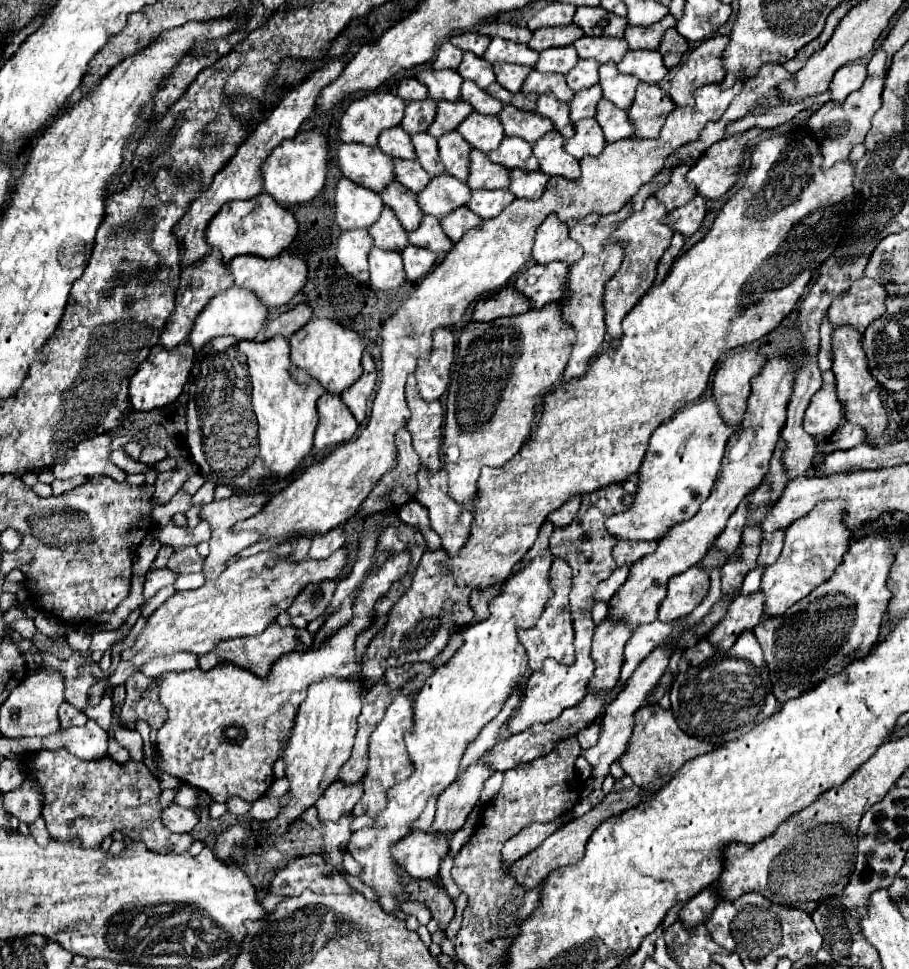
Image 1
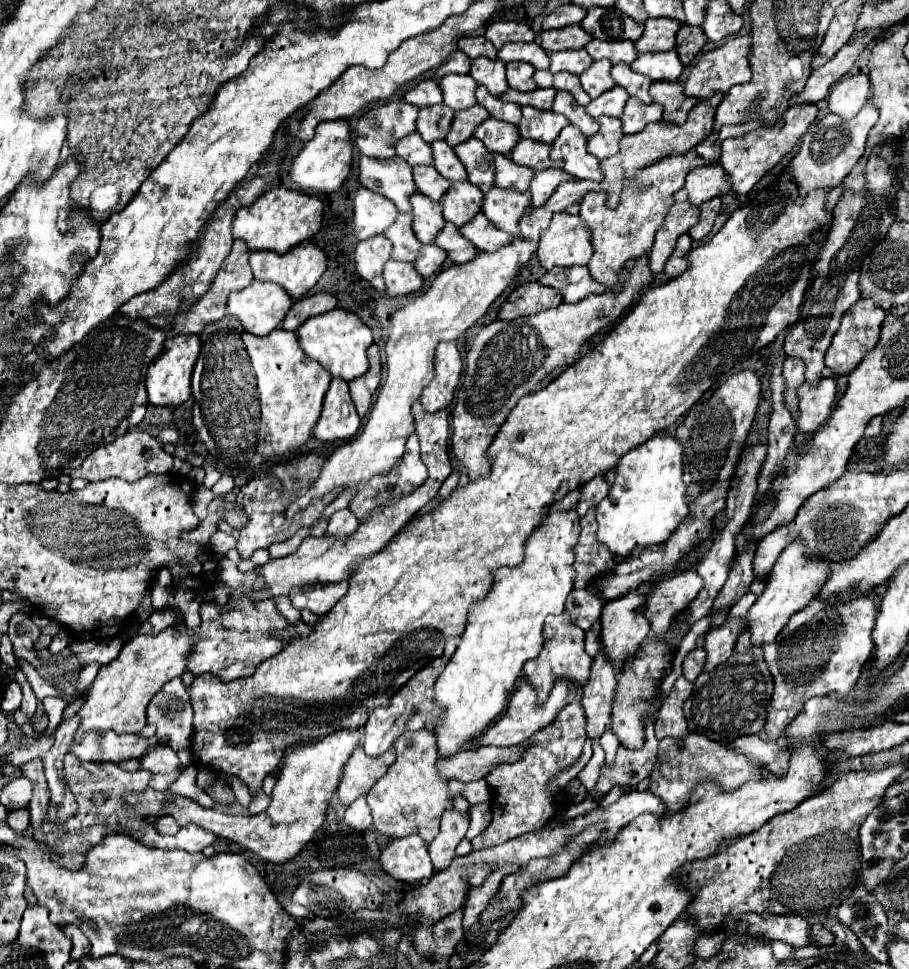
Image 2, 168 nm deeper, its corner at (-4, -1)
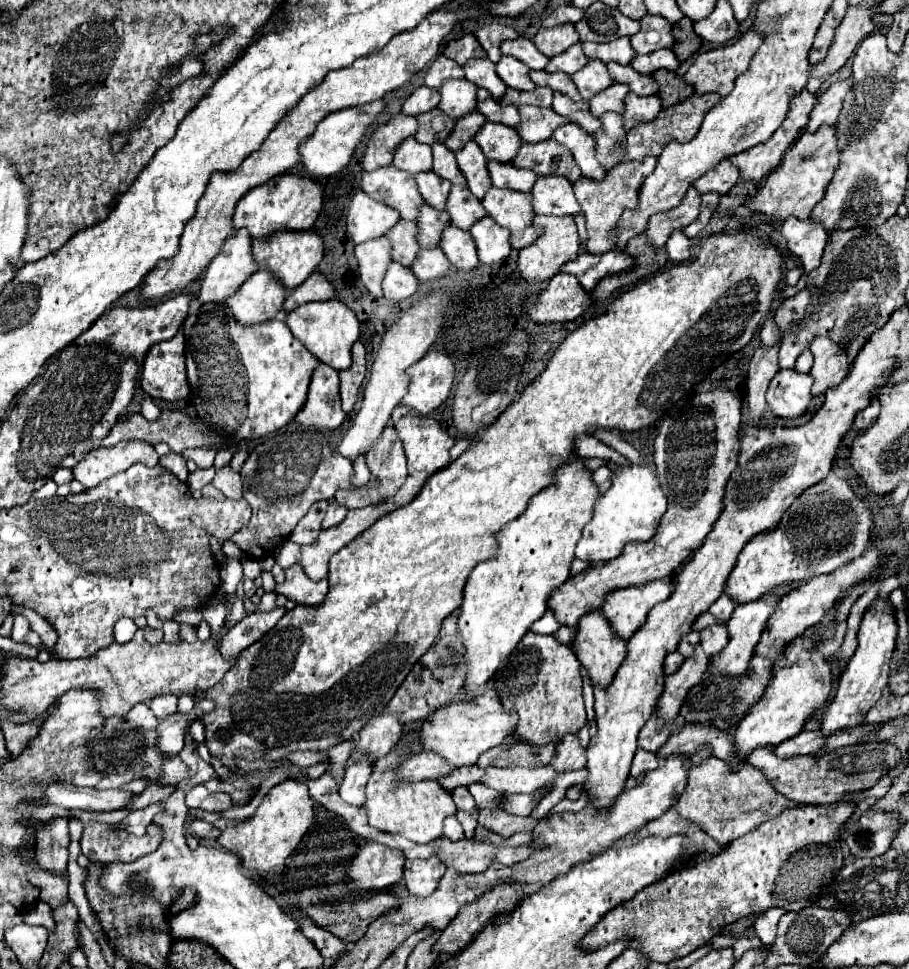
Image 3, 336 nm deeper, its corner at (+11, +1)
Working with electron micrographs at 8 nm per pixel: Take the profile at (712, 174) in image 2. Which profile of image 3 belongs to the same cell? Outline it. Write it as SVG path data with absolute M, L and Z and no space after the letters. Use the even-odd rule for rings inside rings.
M728 159L720 161L712 171L704 173L696 183L694 187L700 191L700 193L708 193L708 191L716 191L720 195L728 193L736 181L740 177L740 169L732 163L728 163Z

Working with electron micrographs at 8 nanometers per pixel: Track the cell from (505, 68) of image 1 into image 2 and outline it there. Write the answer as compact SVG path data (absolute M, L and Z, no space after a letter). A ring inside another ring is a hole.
M511 61L507 63L507 83L511 89L517 91L533 91L537 85L533 83L533 73L535 67L523 61Z

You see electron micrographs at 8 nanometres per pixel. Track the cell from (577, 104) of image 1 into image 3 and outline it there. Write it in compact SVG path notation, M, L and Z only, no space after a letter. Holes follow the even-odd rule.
M614 83L606 91L600 91L594 99L588 101L592 115L600 117L606 111L614 111L614 113L624 111L624 95L628 95L628 87L624 87L620 83Z

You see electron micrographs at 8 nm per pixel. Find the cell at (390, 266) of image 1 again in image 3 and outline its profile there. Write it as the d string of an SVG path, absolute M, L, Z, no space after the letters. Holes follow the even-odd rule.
M390 263L386 277L382 281L382 289L384 289L386 299L402 301L416 293L418 279L416 279L416 275L412 275L412 269L408 269L400 263Z

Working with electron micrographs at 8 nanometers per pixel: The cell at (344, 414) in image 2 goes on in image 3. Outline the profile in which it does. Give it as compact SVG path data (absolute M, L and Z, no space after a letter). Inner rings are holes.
M320 363L312 375L310 391L304 407L296 413L296 421L306 427L336 429L342 425L346 413L340 407L338 371Z

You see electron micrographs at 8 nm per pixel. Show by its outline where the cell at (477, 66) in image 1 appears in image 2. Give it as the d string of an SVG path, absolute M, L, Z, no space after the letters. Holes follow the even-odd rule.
M477 57L471 65L469 75L479 83L485 85L487 91L495 97L505 93L509 89L507 79L505 79L505 63L499 59L487 59L487 57Z

